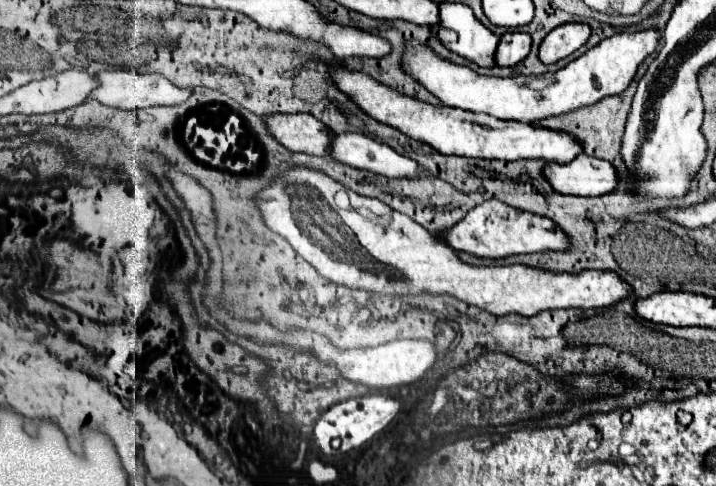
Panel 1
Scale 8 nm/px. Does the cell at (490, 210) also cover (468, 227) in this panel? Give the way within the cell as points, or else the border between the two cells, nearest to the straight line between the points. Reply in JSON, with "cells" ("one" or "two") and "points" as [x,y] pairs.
{"cells":"one","points":[[479,215],[469,228]]}

